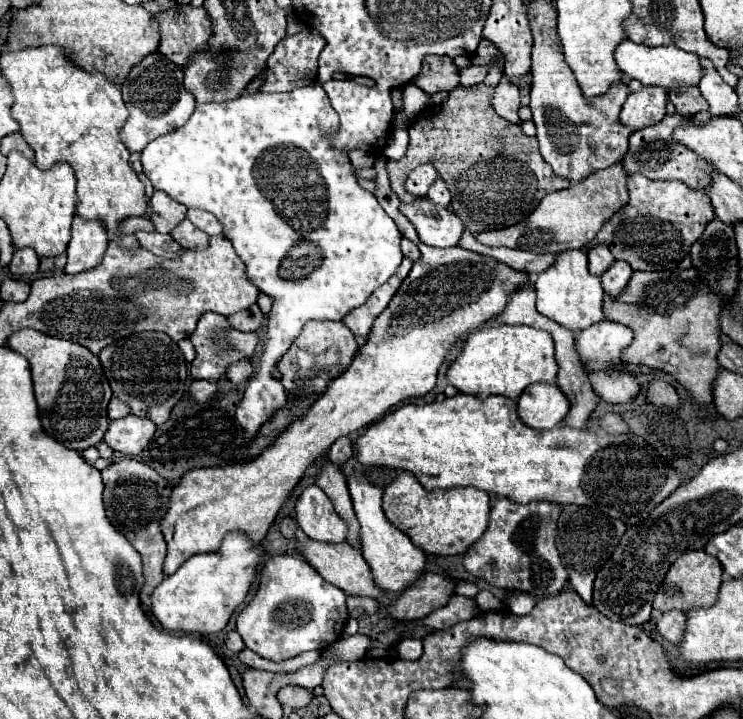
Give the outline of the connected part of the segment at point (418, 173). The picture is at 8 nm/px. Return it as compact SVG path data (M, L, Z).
M422 164L418 166L406 180L406 190L414 196L426 196L428 188L432 186L432 182L438 178L438 172L432 164Z

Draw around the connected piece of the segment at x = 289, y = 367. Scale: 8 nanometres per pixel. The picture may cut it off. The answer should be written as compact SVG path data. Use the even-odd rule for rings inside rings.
M330 320L306 322L298 338L292 342L290 350L278 362L278 370L282 374L280 382L286 388L288 396L292 398L310 398L312 394L320 396L326 390L328 382L350 366L358 350L358 342L354 340L354 334L350 334L350 330L342 324L344 322L330 322Z

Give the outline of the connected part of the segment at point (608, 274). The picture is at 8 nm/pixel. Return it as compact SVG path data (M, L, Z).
M616 260L604 274L602 274L602 288L608 296L618 296L626 284L630 282L632 278L632 268L626 264L626 262L620 262Z

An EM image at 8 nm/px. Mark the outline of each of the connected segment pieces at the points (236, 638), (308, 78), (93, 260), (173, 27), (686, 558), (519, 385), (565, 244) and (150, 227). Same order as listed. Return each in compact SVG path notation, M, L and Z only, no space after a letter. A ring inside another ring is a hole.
M232 630L232 632L228 632L228 636L226 636L226 646L234 652L234 654L238 654L242 648L244 648L244 642L242 642L242 638L240 638L240 634L236 632L236 630Z
M304 30L300 34L284 38L268 58L266 78L260 92L290 92L300 86L310 86L318 78L318 56L324 48L324 40L316 30Z
M74 216L72 222L72 240L68 244L67 263L64 272L80 274L92 270L102 262L102 256L108 246L106 228L96 220L84 222L80 216Z
M190 4L154 14L154 20L158 22L162 36L158 52L178 66L184 66L188 58L196 50L202 50L212 36L212 22L206 16L206 10Z
M692 550L686 552L678 558L678 562L674 562L674 566L668 570L664 586L658 590L656 598L654 598L654 608L668 612L668 610L682 610L688 612L692 608L698 606L712 606L718 600L718 590L720 590L720 582L722 582L722 566L720 562L706 554L704 550ZM668 588L668 592L666 592ZM672 590L672 592L670 592Z
M484 326L468 336L462 354L448 368L448 382L462 394L484 400L500 394L512 400L536 382L556 382L558 364L554 358L554 342L548 332L528 326Z
M622 162L606 170L598 170L590 174L586 180L572 184L566 190L546 194L540 206L524 222L502 230L480 232L478 242L486 246L506 246L506 248L516 248L516 250L526 250L536 254L584 248L598 234L602 224L608 218L612 218L612 214L618 212L620 206L626 206L628 202L626 180L628 180L628 172L624 170Z
M128 218L120 224L120 230L122 230L122 234L134 234L138 230L154 232L154 224L148 218Z

